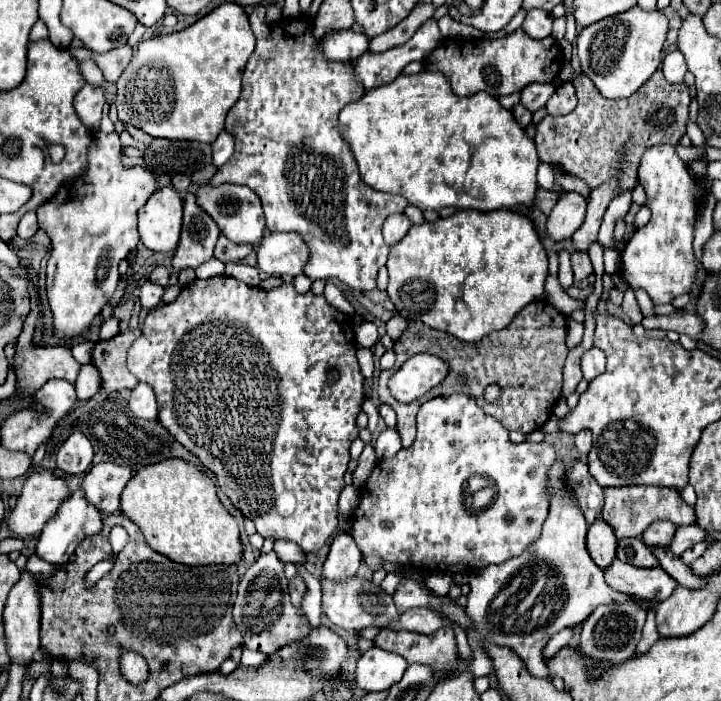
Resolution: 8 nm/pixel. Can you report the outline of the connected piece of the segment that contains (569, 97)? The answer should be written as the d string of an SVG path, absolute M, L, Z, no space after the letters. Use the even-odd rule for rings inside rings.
M565 83L553 93L553 97L547 101L545 109L549 115L567 115L575 109L575 105L577 105L575 89L571 83Z

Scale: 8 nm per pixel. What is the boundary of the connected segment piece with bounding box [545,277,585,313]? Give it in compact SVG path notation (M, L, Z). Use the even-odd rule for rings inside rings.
M547 277L547 283L545 283L545 291L547 291L547 301L559 311L563 313L563 309L583 309L585 303L583 301L575 301L567 295L567 291L553 279L553 277Z

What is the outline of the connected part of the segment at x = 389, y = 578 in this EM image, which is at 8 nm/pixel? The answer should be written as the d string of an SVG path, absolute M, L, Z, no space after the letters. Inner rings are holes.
M388 573L382 581L380 588L392 595L400 582L401 574Z

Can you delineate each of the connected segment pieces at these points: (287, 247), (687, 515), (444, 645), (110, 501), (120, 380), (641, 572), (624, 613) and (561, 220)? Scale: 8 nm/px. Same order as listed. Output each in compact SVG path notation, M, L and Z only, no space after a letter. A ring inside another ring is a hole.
M265 233L257 247L259 269L267 275L303 275L307 257L307 243L295 233Z
M607 487L605 493L605 505L603 505L603 519L613 527L617 539L625 537L641 537L641 533L657 519L665 519L675 523L677 527L693 525L695 523L695 511L689 507L679 491L667 489L667 487Z
M381 629L375 637L375 645L401 655L407 663L437 665L443 669L457 657L457 645L451 629L439 629L437 635Z
M97 463L93 465L83 479L85 499L99 509L103 517L119 511L119 495L133 471L129 467L121 467L115 463Z
M127 329L109 341L99 341L93 351L93 363L101 373L101 391L135 389L139 381L127 369L127 351L141 335L141 329Z
M615 559L611 567L607 567L605 583L615 591L637 595L639 599L649 599L655 603L661 603L663 599L667 599L677 587L675 579L669 577L661 567L639 569L619 559Z
M599 605L583 623L581 627L581 653L585 657L597 659L597 661L623 661L635 655L635 647L641 639L641 631L645 625L647 613L641 607L635 605Z
M569 191L563 193L559 197L559 201L555 203L549 221L547 221L547 231L553 237L553 241L561 241L561 239L569 239L577 227L583 223L585 219L585 209L587 209L587 199L581 193Z

